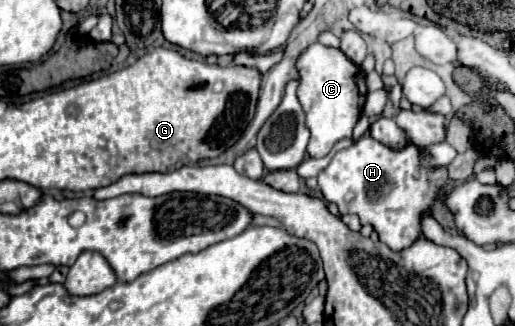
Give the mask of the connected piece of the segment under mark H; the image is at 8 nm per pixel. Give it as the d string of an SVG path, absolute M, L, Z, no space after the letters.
M362 136L360 140L352 142L350 148L344 148L336 152L332 162L318 174L318 186L326 202L332 202L338 206L340 214L356 214L364 224L370 224L374 232L380 236L380 240L390 246L390 250L404 250L410 246L410 242L416 242L422 238L422 214L432 214L436 198L444 196L444 188L448 184L448 168L446 170L420 170L420 176L414 176L414 170L418 170L418 162L422 162L422 150L414 146L414 142L406 140L404 148L392 148L386 146L372 136Z

